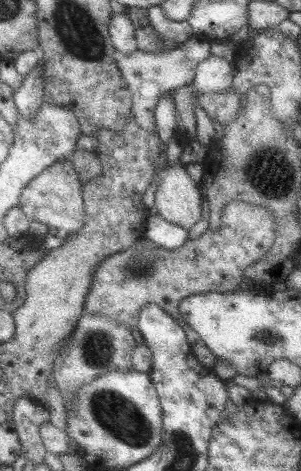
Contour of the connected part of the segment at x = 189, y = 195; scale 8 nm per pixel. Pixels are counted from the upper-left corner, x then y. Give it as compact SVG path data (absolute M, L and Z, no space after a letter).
M181 163L167 166L163 174L153 194L157 215L188 230L200 219L204 196Z

